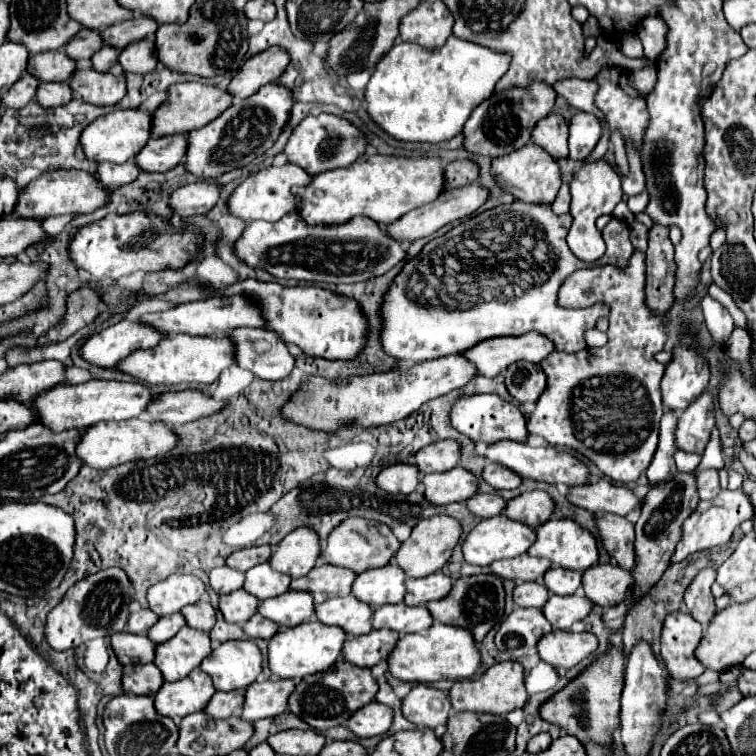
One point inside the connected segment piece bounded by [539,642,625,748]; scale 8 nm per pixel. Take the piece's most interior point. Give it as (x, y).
(588, 707)

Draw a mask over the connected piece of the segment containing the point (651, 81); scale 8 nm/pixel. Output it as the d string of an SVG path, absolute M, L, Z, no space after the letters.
M645 66L645 68L641 68L641 70L631 70L631 72L629 72L629 82L631 82L631 86L637 88L643 96L647 96L647 94L653 90L655 82L657 82L657 72L655 72L653 66Z

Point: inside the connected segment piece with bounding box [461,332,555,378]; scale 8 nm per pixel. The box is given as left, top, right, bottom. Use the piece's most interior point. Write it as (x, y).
(490, 357)

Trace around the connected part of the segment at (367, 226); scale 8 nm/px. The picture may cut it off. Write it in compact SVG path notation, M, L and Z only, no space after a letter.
M291 212L291 214L283 216L283 218L277 220L275 224L271 224L271 222L249 222L249 224L245 226L243 234L237 238L237 242L235 242L235 246L233 246L233 252L235 252L235 256L237 256L239 260L243 260L247 266L267 270L267 272L273 274L275 278L291 278L291 280L305 280L305 282L331 282L331 284L365 282L365 280L369 280L369 276L381 276L381 274L385 274L387 270L391 270L395 264L399 264L399 262L405 258L405 250L403 250L401 242L397 242L397 240L393 240L391 236L387 236L387 232L385 232L377 222L373 222L373 220L365 218L365 216L357 216L357 218L349 220L347 224L335 224L335 226L309 226L305 220L301 220L301 216L299 216L297 212Z

